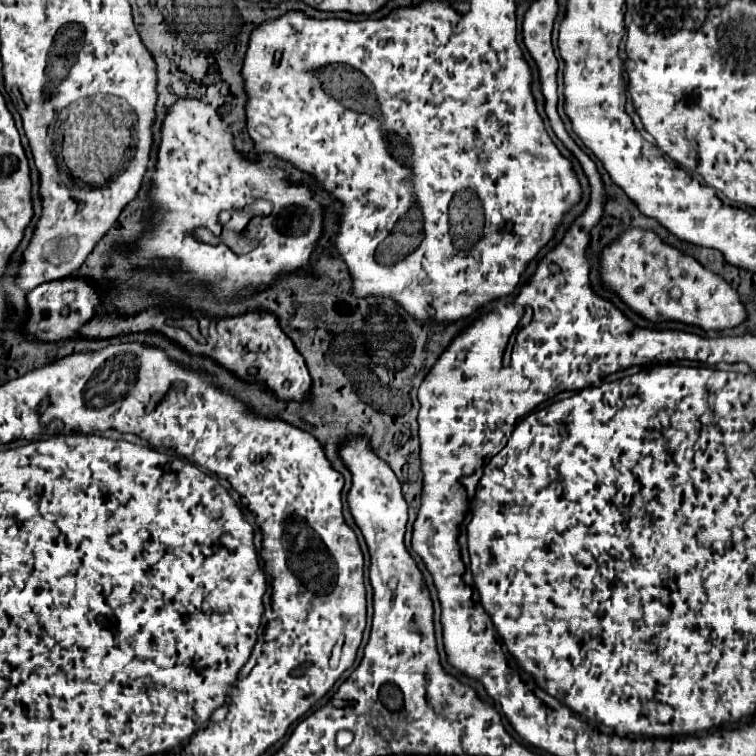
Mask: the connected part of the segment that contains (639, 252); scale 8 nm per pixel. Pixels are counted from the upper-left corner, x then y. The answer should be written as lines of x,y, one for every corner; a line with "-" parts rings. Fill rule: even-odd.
626,230
614,246
604,250
602,280
614,290
634,312
648,320
680,320
704,330
726,330
738,326
744,318
744,306
734,288
720,276
700,266
692,256
664,244
650,230

